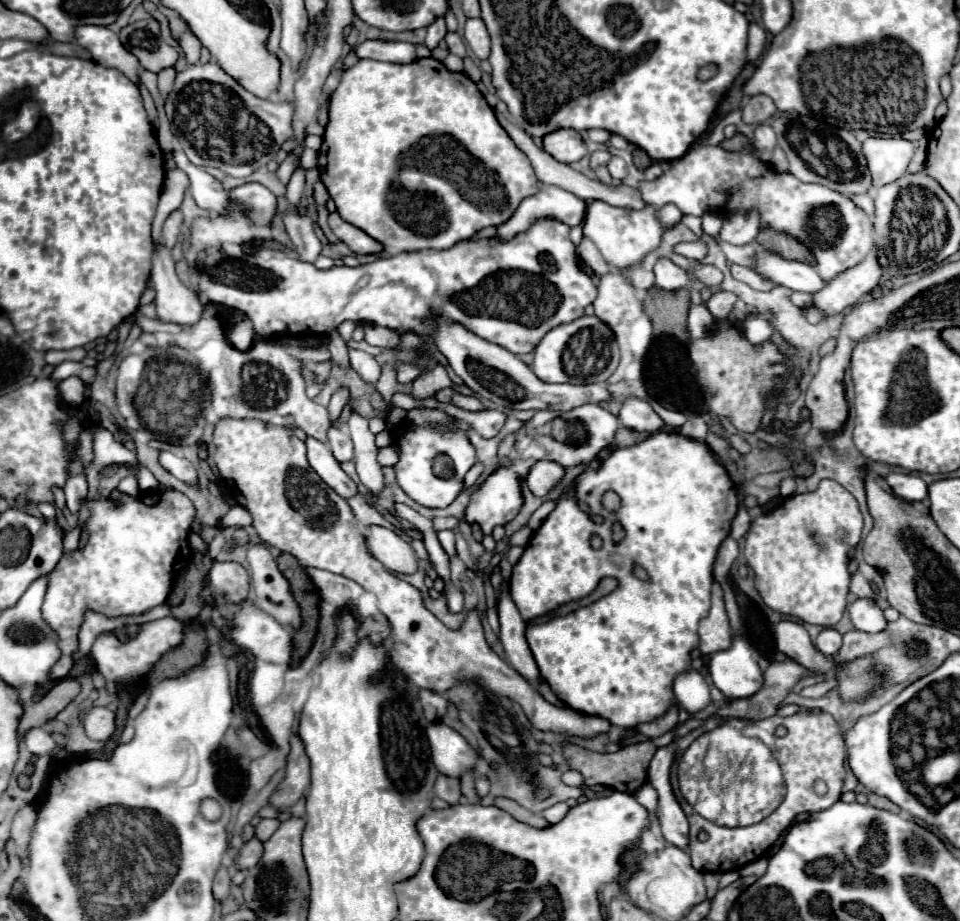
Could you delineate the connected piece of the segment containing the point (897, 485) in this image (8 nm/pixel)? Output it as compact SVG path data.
M894 472L894 474L888 474L886 482L898 498L904 498L908 502L920 502L928 498L928 484L916 474Z

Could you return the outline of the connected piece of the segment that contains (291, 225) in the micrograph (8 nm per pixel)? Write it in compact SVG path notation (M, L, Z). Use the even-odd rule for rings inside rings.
M308 210L308 216L298 216L298 214L284 216L284 224L286 224L290 240L296 244L298 258L304 262L314 262L318 254L322 252L322 242L314 232L310 210Z

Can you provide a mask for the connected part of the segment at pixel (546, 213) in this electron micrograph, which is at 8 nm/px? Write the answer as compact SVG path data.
M544 186L538 194L528 196L518 206L516 214L498 226L498 240L510 240L514 234L528 230L538 218L558 218L568 226L582 224L586 216L586 202L576 194L558 188L558 186Z

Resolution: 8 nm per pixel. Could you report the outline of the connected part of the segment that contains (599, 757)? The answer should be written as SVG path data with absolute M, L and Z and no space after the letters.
M650 740L636 742L630 746L622 746L614 754L590 752L590 750L576 746L576 744L570 744L570 742L562 744L562 756L566 758L566 762L572 770L578 770L582 774L586 786L602 784L602 786L610 786L618 792L630 792L630 794L634 794L646 782L646 770L648 770L648 764L650 764L654 752L656 752L656 746Z

